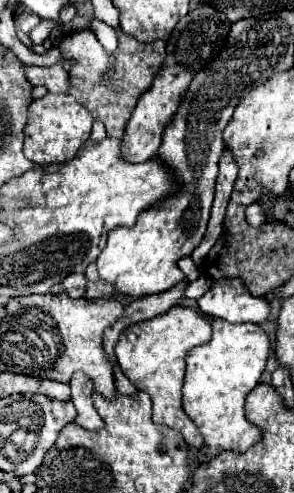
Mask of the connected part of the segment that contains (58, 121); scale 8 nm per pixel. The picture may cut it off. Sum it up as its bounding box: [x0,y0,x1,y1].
[24,94,92,164]

